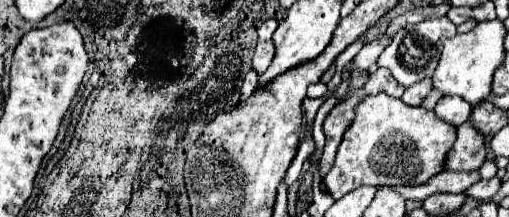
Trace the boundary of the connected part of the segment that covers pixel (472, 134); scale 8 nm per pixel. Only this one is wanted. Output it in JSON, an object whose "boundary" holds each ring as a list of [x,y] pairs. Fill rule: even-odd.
{"boundary":[[[465,122],[457,128],[457,142],[449,150],[443,170],[479,170],[479,166],[485,162],[485,154],[485,138],[479,136],[479,132],[475,132],[475,128]]]}

